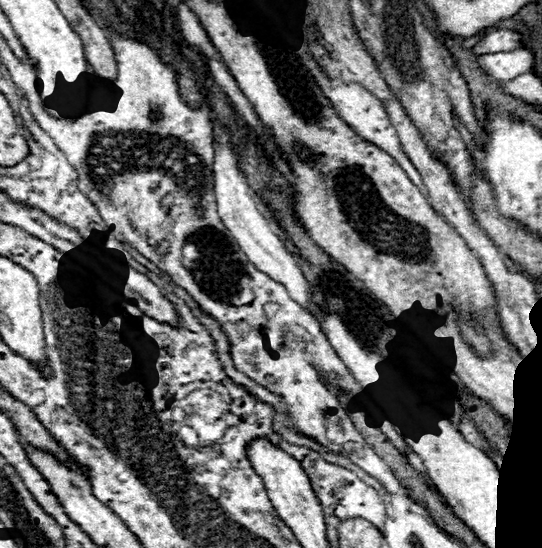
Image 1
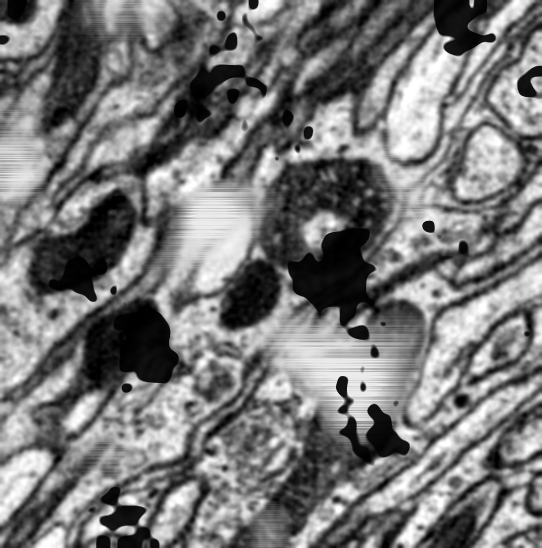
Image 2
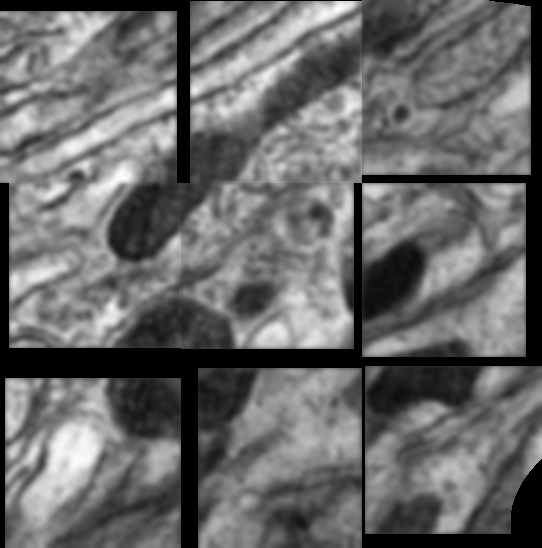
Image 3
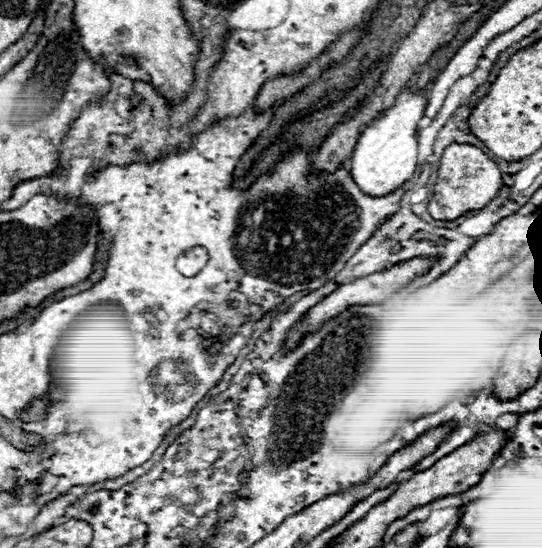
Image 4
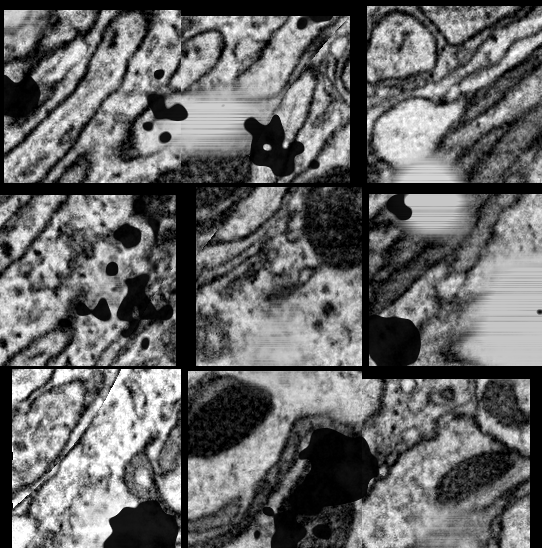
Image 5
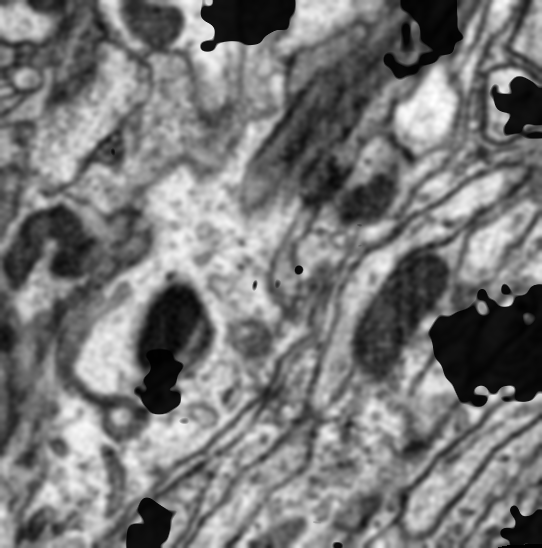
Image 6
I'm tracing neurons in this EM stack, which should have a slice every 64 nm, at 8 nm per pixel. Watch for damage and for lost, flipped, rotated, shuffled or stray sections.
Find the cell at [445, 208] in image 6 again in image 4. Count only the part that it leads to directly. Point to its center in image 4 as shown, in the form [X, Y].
[377, 288]

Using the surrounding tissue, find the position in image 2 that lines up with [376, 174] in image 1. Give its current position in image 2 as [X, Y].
[97, 196]

